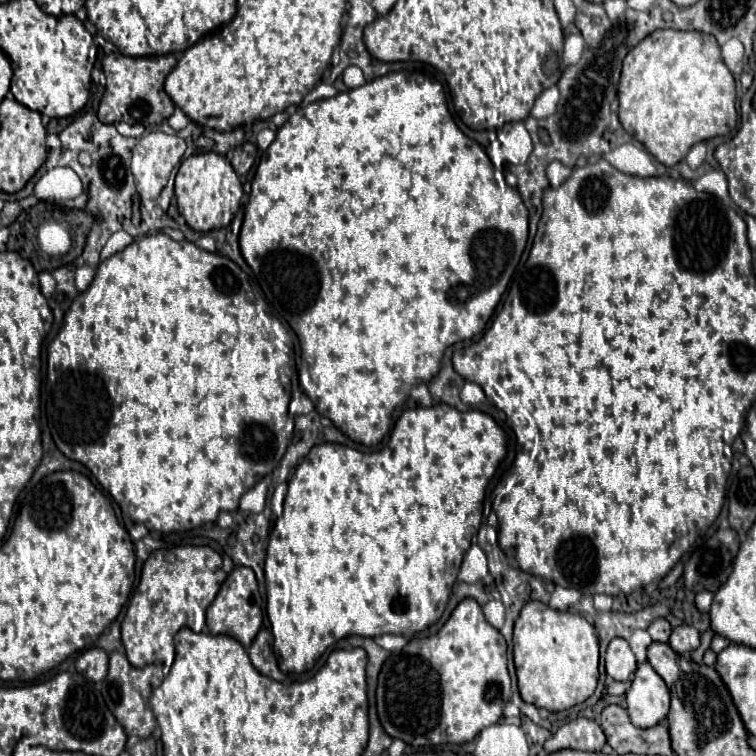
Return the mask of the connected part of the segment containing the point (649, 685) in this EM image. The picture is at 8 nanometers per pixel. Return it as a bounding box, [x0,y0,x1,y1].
[625,663,669,727]

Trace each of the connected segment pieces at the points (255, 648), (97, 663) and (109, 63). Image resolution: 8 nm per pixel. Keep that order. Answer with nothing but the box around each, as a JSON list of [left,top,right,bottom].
[[249,629,289,683],[75,647,109,681],[99,53,175,127]]

